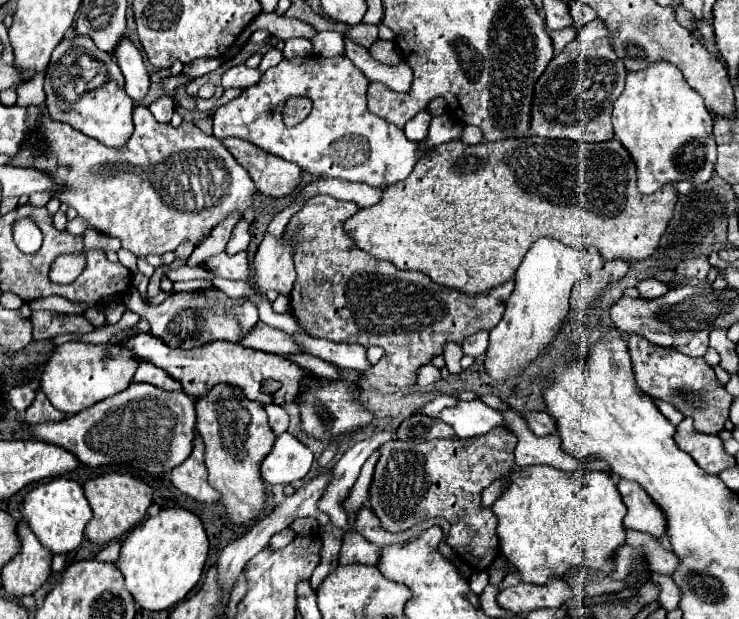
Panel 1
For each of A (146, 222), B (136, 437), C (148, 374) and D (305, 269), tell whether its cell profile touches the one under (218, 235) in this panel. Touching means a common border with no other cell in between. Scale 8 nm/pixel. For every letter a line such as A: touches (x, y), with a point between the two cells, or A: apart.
A: touches (219, 224)
B: apart
C: apart
D: apart

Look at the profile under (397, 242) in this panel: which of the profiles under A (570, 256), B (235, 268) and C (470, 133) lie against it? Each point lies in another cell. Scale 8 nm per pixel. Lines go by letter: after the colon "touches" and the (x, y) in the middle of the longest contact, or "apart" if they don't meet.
A: touches (535, 241)
B: apart
C: touches (469, 144)

